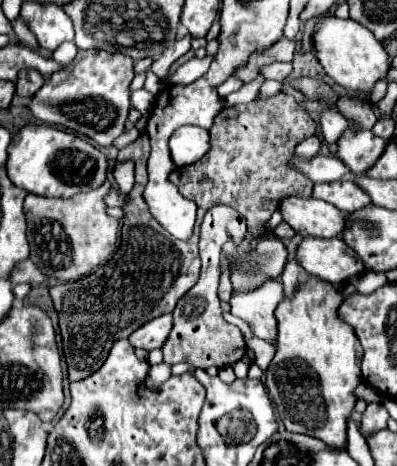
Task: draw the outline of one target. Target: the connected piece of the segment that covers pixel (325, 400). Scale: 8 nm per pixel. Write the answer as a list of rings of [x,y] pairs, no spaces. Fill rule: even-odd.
[[[306,277],[292,297],[284,297],[284,301],[276,307],[278,319],[278,345],[276,355],[266,371],[266,387],[276,405],[276,411],[292,433],[306,433],[322,439],[328,445],[344,447],[346,445],[346,419],[354,409],[352,391],[360,381],[360,361],[362,347],[356,339],[356,333],[338,317],[338,305],[342,305],[342,293],[338,287],[318,281],[318,277]]]

